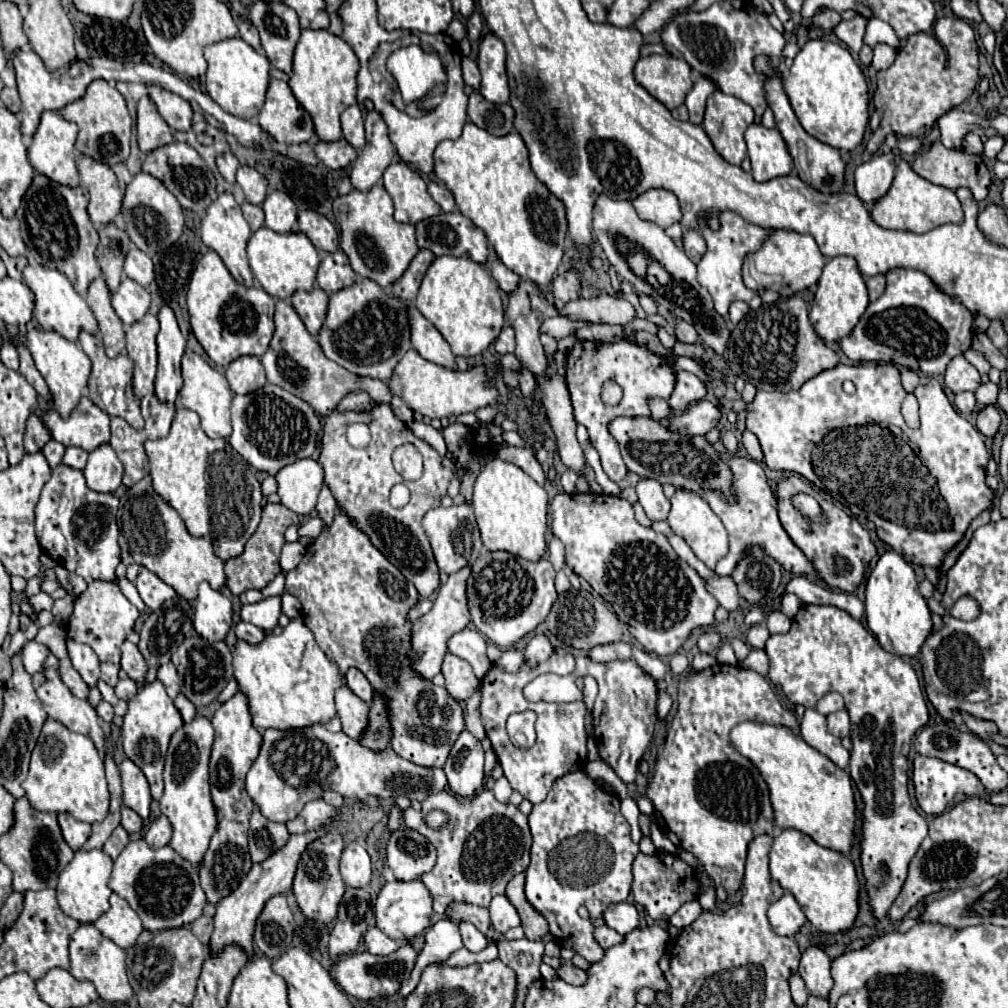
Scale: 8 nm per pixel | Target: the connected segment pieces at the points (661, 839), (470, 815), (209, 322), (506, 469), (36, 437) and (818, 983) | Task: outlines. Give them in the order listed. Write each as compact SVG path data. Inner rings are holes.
M651 821L651 841L659 853L671 853L671 855L677 853L677 847L659 831L657 823L653 823L653 821Z
M447 789L431 793L423 801L421 811L405 809L403 821L407 829L415 829L425 835L437 849L435 867L421 877L435 901L435 913L443 913L453 901L467 901L479 907L489 907L489 901L495 895L505 893L511 877L517 873L525 873L529 865L531 833L527 817L515 805L499 803L493 797L491 789L479 789L471 799L457 797ZM427 809L447 809L451 817L447 829L427 829L427 825L423 825L423 813L427 813Z
M215 251L205 253L191 273L187 309L197 341L209 359L219 367L227 367L231 361L243 355L263 357L269 349L269 341L275 329L275 297L267 295L261 287L245 287L237 283Z
M499 457L489 461L475 479L471 507L487 551L509 551L529 561L537 561L545 555L547 491L521 467Z
M29 415L25 423L25 451L27 453L37 453L43 449L43 445L49 441L49 433L41 419L37 415Z
M809 947L803 953L801 963L799 963L799 975L805 981L805 987L811 995L827 999L833 987L829 967L831 967L831 961L821 947Z

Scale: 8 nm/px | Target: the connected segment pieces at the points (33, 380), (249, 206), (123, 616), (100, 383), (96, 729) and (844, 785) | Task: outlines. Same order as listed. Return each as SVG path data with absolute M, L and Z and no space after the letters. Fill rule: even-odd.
M7 335L7 341L15 343L17 349L19 349L19 357L21 357L21 367L19 367L19 373L35 387L35 391L45 399L45 401L51 401L51 393L49 393L49 387L45 383L45 379L41 377L41 373L35 369L35 363L31 361L31 353L27 353L27 349L23 349L21 343L17 343L11 335Z
M243 199L243 201L241 201L241 209L243 209L243 215L245 215L245 219L247 219L251 231L263 227L265 213L263 213L263 209L261 209L259 205L253 205L253 203L249 203L249 201Z
M93 581L75 603L75 609L67 623L69 627L67 635L91 645L91 649L99 655L99 661L119 663L119 645L125 641L127 633L133 631L137 617L139 617L137 607L131 605L131 601L121 593L121 589L115 583Z
M81 331L79 333L79 343L81 343L83 351L89 355L89 359L93 361L93 371L91 371L91 377L89 377L89 399L97 407L105 409L111 417L123 417L131 427L141 429L145 423L143 423L143 417L141 417L141 411L139 411L139 401L135 399L133 389L131 389L133 361L125 353L117 355L115 359L109 359L105 355L103 341L101 341L101 337L97 333L93 335L93 333Z
M51 651L43 663L41 673L45 677L45 683L37 689L37 697L39 697L45 713L51 715L53 719L61 721L71 731L91 737L95 747L103 755L105 739L103 739L103 731L97 723L97 713L85 699L75 697L69 691L69 687L63 683L61 675L59 675L59 661Z
M757 721L739 723L731 729L729 743L747 757L765 779L771 793L775 827L797 829L827 849L849 853L855 829L855 799L847 771L839 769L829 757L781 725Z

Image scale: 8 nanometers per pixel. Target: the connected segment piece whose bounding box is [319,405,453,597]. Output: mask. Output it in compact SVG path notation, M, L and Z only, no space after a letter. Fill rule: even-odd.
M375 405L375 407L373 407L371 411L367 411L367 413L351 413L351 411L349 411L349 413L339 413L339 411L333 411L333 413L327 417L327 421L325 421L325 425L323 425L323 439L321 439L319 463L321 463L321 467L323 467L323 471L325 471L325 483L329 485L331 493L333 493L333 497L337 499L337 503L341 505L341 509L359 525L359 529L363 529L363 531L371 537L371 543L373 543L373 545L375 545L375 547L377 547L377 549L407 577L407 581L411 581L411 583L417 587L417 591L419 591L421 597L433 595L435 589L439 587L439 569L437 569L437 563L435 563L435 557L433 557L429 539L427 539L427 535L425 535L425 531L423 531L423 527L421 527L421 519L423 519L423 515L425 515L429 509L439 507L439 503L441 503L441 499L447 495L447 487L449 487L449 483L451 483L451 479L453 479L451 469L445 469L445 467L441 465L441 455L439 455L431 445L427 445L425 441L417 439L417 437L407 429L407 425L405 425L403 421L399 421L399 419L393 415L393 411L391 411L389 405ZM351 423L365 423L365 425L371 429L371 443L369 443L369 447L365 447L365 449L355 449L355 447L351 447L351 445L347 443L345 433L347 433L347 427L349 427ZM403 443L413 443L413 445L421 451L423 463L425 463L425 471L423 471L421 479L411 481L411 483L409 483L409 481L403 481L401 475L393 469L393 463L391 463L391 453L393 453L399 445L403 445ZM395 483L405 483L405 485L409 487L409 491L411 491L411 501L409 501L403 509L393 509L393 507L389 505L389 491L391 491L391 487L393 487Z

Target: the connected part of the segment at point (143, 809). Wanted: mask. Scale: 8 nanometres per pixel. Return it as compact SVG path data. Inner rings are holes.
M125 759L119 765L121 771L121 781L123 781L123 803L137 811L143 819L149 817L149 805L151 805L151 795L149 795L149 785L143 773L139 773L139 767L131 761Z

